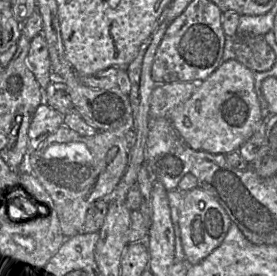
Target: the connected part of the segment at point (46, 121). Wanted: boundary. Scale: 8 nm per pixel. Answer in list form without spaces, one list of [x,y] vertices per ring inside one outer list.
[[[46,103],[39,105],[33,113],[28,130],[28,154],[34,153],[47,137],[62,125],[64,125],[63,115]]]

